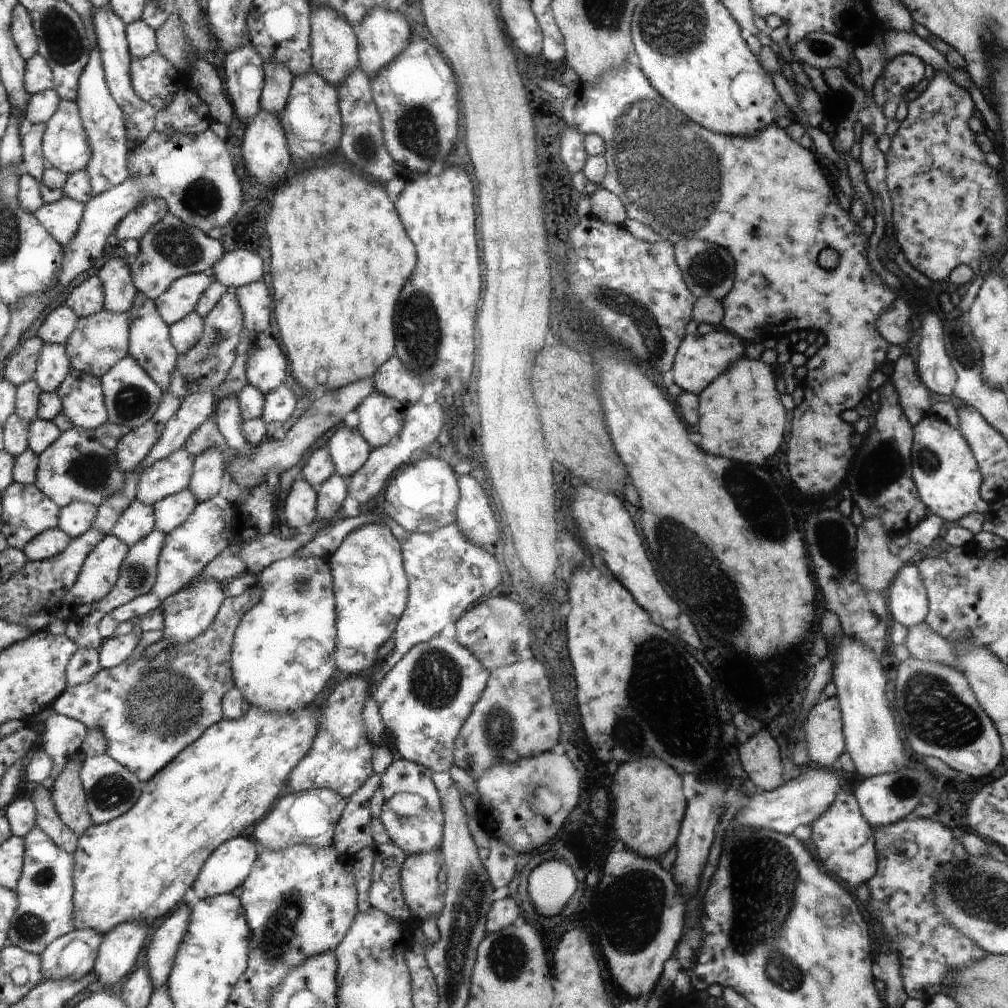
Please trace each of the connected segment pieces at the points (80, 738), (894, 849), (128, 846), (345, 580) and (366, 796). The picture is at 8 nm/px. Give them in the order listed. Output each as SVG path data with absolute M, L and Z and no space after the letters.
M54 711L47 719L43 726L41 747L44 748L55 759L56 767L53 769L54 773L52 780L55 784L57 779L64 773L66 766L69 764L72 756L82 752L82 744L88 738L88 728L84 722L77 720L67 715L62 715L60 712Z
M917 818L917 820L901 819L888 825L879 825L875 829L876 851L878 852L878 869L876 875L869 881L861 892L864 896L863 902L870 906L872 914L874 908L878 912L878 922L890 938L892 946L900 954L899 962L902 975L904 993L910 999L918 999L927 1006L936 994L954 994L953 974L960 969L966 969L974 962L979 962L986 956L984 950L967 938L964 934L956 931L942 915L938 913L935 906L935 873L942 865L952 862L952 848L954 848L954 836L950 828L944 825L934 824L928 818Z
M252 706L240 720L224 718L212 726L204 738L188 746L172 766L164 768L148 782L144 798L140 798L134 810L116 821L92 826L80 837L79 850L75 853L77 928L96 929L106 934L131 921L144 921L151 926L156 918L167 917L168 912L180 907L190 887L203 873L208 858L222 844L244 835L246 828L260 823L266 816L292 768L312 748L318 733L319 710L307 706L280 715Z
M367 523L350 532L336 553L329 556L335 597L337 646L333 660L344 676L371 672L378 651L395 633L398 619L406 611L408 580L403 570L401 544L391 531L380 523Z
M373 776L347 800L347 807L335 827L332 845L342 855L355 856L360 850L374 849L375 840L371 830L370 799L381 784L381 776Z

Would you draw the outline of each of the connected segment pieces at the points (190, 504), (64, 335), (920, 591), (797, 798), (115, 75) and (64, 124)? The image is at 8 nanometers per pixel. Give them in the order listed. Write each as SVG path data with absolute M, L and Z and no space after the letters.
M191 488L159 501L155 504L157 526L170 535L193 516L199 504L199 499Z
M66 304L54 310L39 330L39 336L46 343L68 345L76 333L82 318Z
M914 561L906 563L904 569L899 571L896 581L892 582L888 603L893 619L906 629L927 619L930 598Z
M809 769L774 791L759 791L751 796L744 818L749 826L770 828L782 834L792 834L798 826L812 825L832 805L835 794L844 786L843 779L824 769Z
M112 6L108 9L95 9L94 22L112 95L125 111L127 139L134 147L140 147L157 130L157 119L161 111L145 102L134 87L134 78L132 77L134 56L128 41L127 29L129 26L126 25L126 22L112 9Z
M62 100L58 114L47 123L44 149L49 164L68 175L74 175L88 171L93 147L81 107L76 101Z

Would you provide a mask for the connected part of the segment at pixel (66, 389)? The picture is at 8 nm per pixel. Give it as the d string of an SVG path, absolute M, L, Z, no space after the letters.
M74 369L57 394L65 407L63 412L78 427L98 430L111 418L102 378Z

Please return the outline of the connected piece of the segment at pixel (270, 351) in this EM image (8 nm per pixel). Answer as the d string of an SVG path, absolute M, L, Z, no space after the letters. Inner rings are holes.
M269 332L258 334L249 350L247 382L266 396L285 383L289 362L280 350L278 338Z

